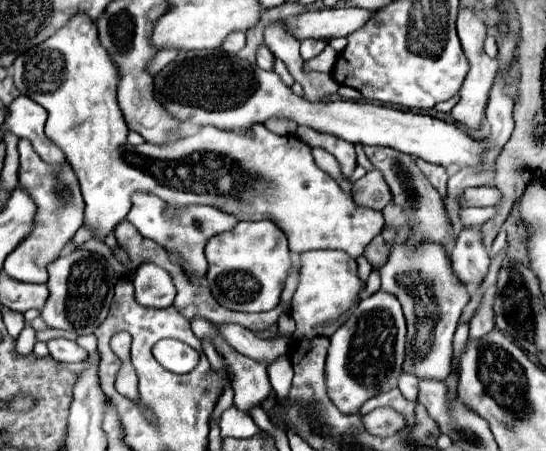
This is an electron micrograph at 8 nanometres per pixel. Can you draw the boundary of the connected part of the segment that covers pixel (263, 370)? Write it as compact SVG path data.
M193 319L191 321L193 333L203 339L209 337L215 343L215 349L225 357L229 373L233 373L233 391L235 391L235 407L249 415L253 407L261 407L261 403L271 395L273 387L267 377L267 363L245 357L233 351L217 333L215 325L207 319Z

